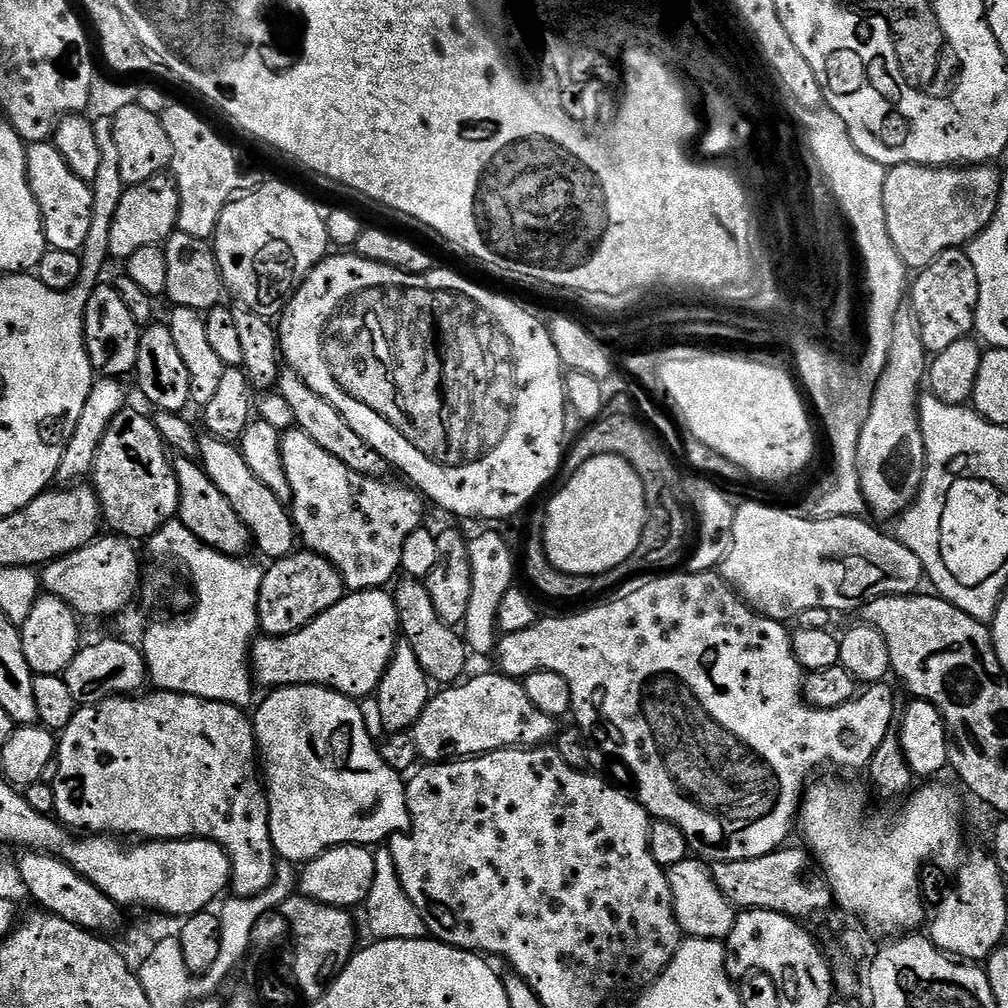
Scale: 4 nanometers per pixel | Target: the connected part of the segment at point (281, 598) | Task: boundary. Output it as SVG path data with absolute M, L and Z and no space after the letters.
M307 550L293 551L292 555L284 556L281 560L273 560L264 568L264 577L262 578L262 586L260 587L260 593L258 594L258 606L256 607L258 614L260 615L259 631L266 636L289 636L292 632L297 632L299 628L304 628L309 622L311 622L311 620L317 620L326 610L330 610L330 606L334 606L338 603L345 594L346 589L344 586L344 580L340 577L338 569L336 569L329 560L322 558L316 552L310 552Z

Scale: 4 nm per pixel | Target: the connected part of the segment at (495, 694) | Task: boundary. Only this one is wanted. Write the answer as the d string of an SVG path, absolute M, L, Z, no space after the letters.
M493 670L485 676L467 680L445 687L437 696L435 693L411 729L421 761L471 758L517 746L534 748L547 745L557 735L557 721L542 714L542 710L538 710L538 706L526 698L526 690L519 679Z

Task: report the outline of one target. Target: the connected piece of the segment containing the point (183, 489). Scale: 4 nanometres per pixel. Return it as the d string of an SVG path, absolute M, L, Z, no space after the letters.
M177 455L174 460L178 486L180 487L180 510L178 519L205 544L227 556L243 557L247 548L253 547L252 535L247 526L234 514L234 506L222 498L222 490L204 473L195 459Z

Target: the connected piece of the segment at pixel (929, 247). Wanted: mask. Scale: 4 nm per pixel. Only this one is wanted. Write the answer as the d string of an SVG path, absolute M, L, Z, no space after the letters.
M991 163L939 168L925 168L923 164L897 164L895 168L887 169L884 178L886 226L890 230L890 242L894 242L894 250L898 250L905 268L925 268L938 258L938 254L951 248L964 248L978 233L986 230L1000 201L1001 175L1001 169L996 169Z

